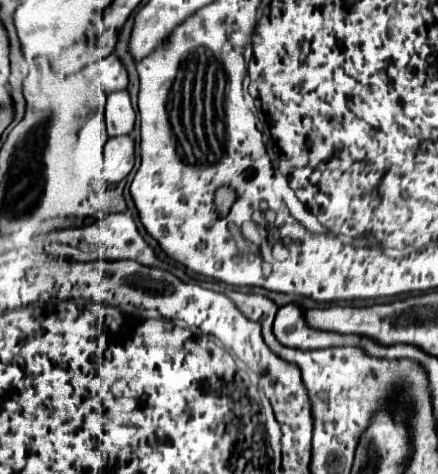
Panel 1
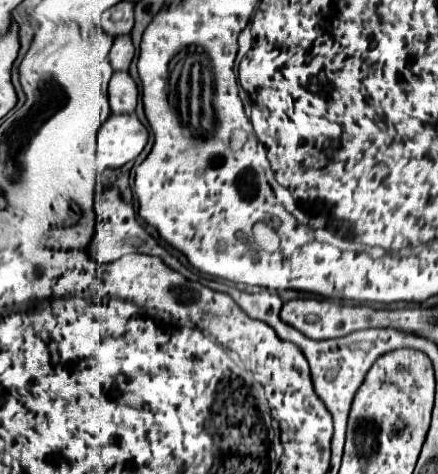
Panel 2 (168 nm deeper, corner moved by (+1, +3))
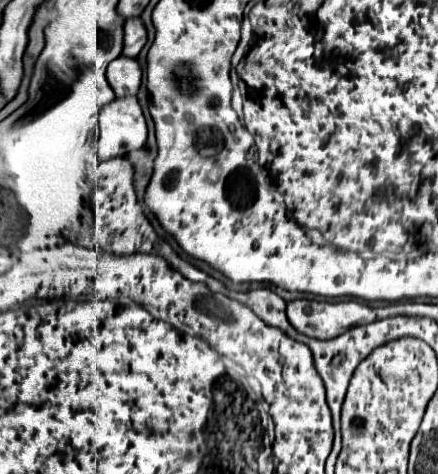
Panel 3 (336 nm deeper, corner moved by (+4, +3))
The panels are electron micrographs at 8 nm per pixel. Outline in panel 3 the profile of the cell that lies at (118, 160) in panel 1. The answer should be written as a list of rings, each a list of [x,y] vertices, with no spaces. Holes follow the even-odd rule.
[[[136,97],[114,99],[100,111],[98,159],[108,161],[124,157],[146,143],[146,121]]]

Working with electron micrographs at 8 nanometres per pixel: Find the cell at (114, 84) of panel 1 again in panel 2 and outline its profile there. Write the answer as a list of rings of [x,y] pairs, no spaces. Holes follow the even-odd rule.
[[[121,35],[115,39],[115,43],[111,47],[109,63],[115,71],[127,71],[133,55],[135,55],[135,47],[131,41],[131,35]]]

